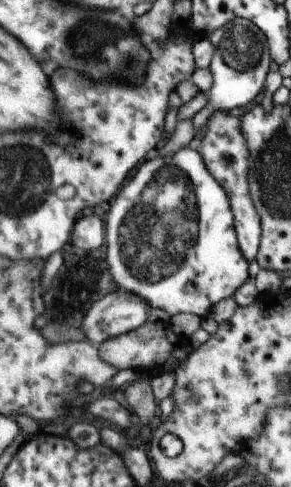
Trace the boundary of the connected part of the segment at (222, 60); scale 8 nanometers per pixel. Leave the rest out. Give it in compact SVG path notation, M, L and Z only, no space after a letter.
M234 16L221 28L213 30L208 40L213 46L213 58L208 66L212 84L209 89L209 100L206 100L204 107L193 115L192 125L195 134L201 131L206 119L215 110L229 111L258 101L263 92L265 74L269 72L268 42L257 26L247 19Z

